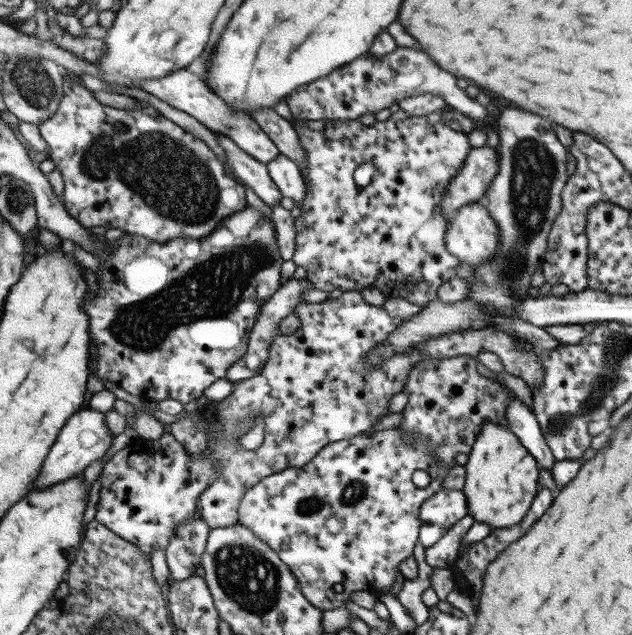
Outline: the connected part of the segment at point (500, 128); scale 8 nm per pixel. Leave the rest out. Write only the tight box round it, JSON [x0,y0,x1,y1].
[463,108,568,352]

